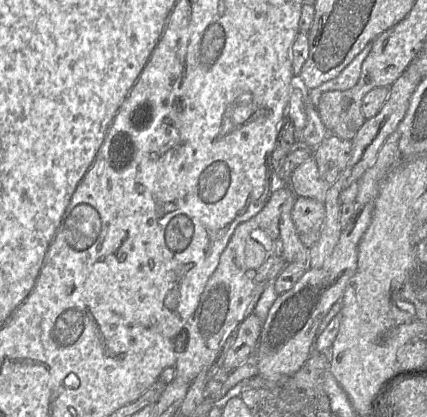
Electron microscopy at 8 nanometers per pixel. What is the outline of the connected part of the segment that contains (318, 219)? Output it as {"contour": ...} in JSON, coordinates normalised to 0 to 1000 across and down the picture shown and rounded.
{"contour":[[[700,470],[684,501],[684,528],[705,580],[728,595],[747,573],[761,528],[761,489]]]}

